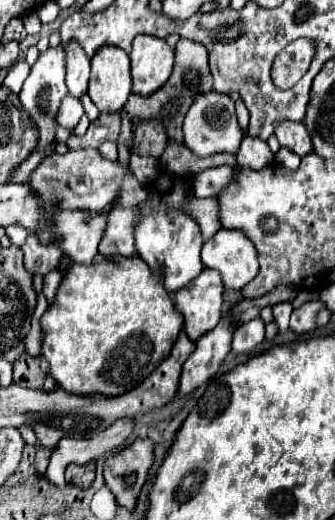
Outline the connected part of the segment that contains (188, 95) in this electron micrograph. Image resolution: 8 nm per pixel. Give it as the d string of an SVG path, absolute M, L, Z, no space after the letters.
M179 39L177 47L175 47L175 67L173 67L171 77L167 79L167 85L163 85L163 89L157 89L155 93L151 93L151 97L133 93L127 101L127 105L123 107L123 111L127 113L131 123L149 121L149 119L161 121L167 129L167 137L171 141L183 143L181 123L183 123L183 117L185 117L189 105L193 103L195 97L199 97L201 93L209 93L211 89L213 89L213 81L211 81L211 71L209 71L209 63L207 63L207 49L195 41Z

